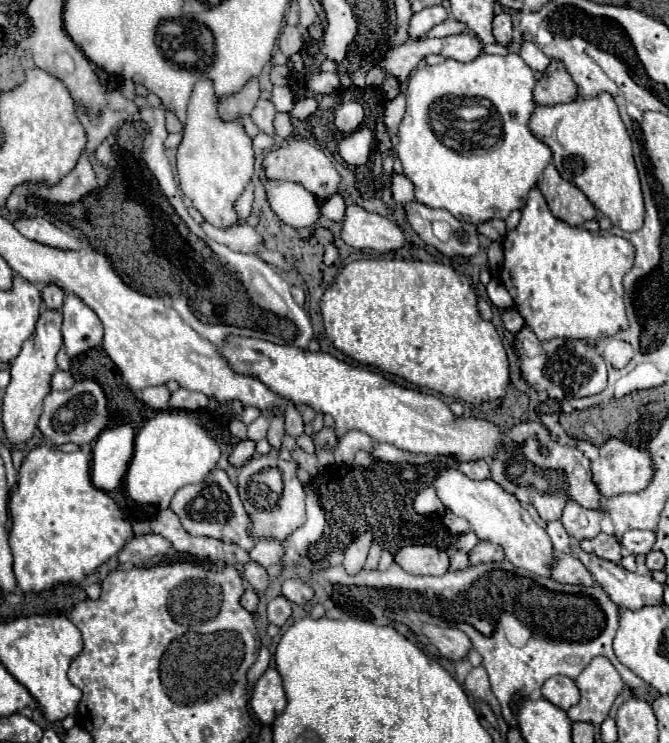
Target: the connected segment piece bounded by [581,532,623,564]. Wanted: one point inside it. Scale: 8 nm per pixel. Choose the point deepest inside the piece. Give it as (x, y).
(605, 546)

